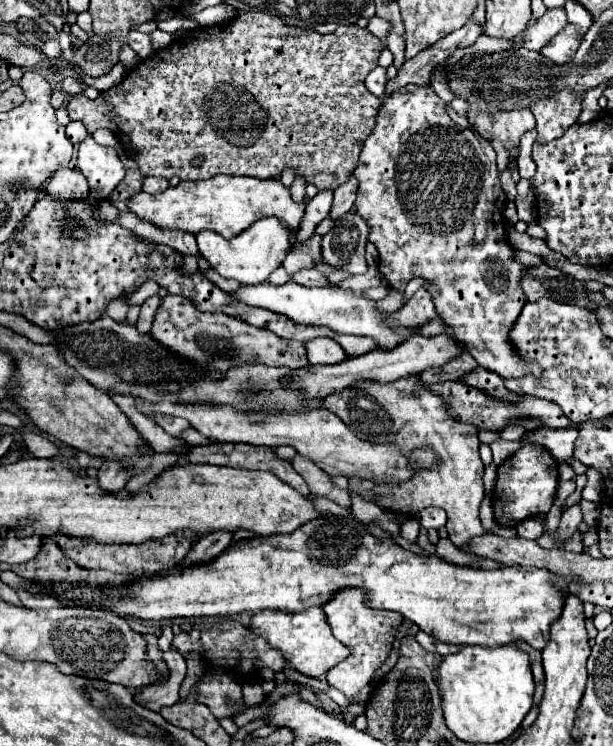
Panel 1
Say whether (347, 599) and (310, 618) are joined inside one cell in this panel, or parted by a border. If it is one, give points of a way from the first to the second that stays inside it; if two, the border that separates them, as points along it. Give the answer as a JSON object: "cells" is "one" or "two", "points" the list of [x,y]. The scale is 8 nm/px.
{"cells":"two","points":[[322,606],[327,623],[331,627],[335,639],[350,649],[349,657],[342,663],[335,665],[325,677]]}

